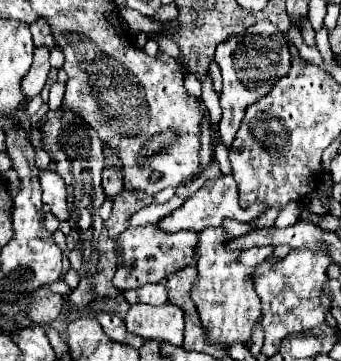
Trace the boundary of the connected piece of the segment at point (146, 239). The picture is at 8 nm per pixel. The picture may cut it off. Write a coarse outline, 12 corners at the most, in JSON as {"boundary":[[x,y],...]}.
{"boundary":[[157,225],[115,241],[115,289],[159,283],[191,263],[197,233]]}

